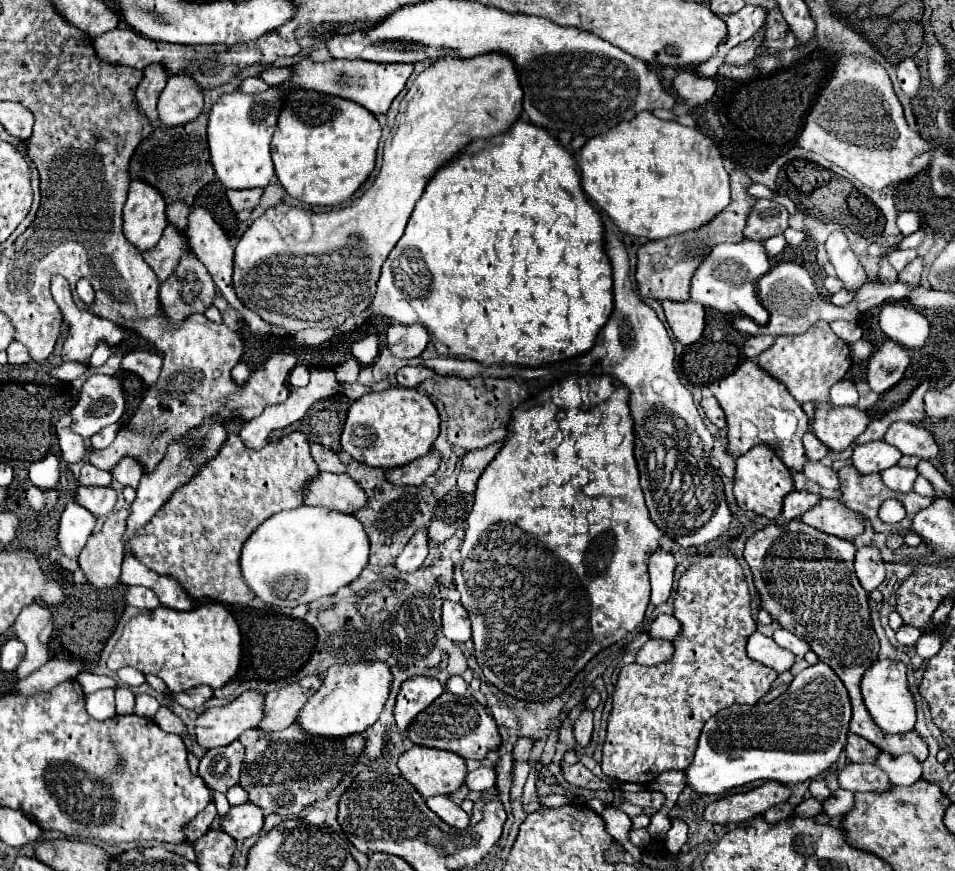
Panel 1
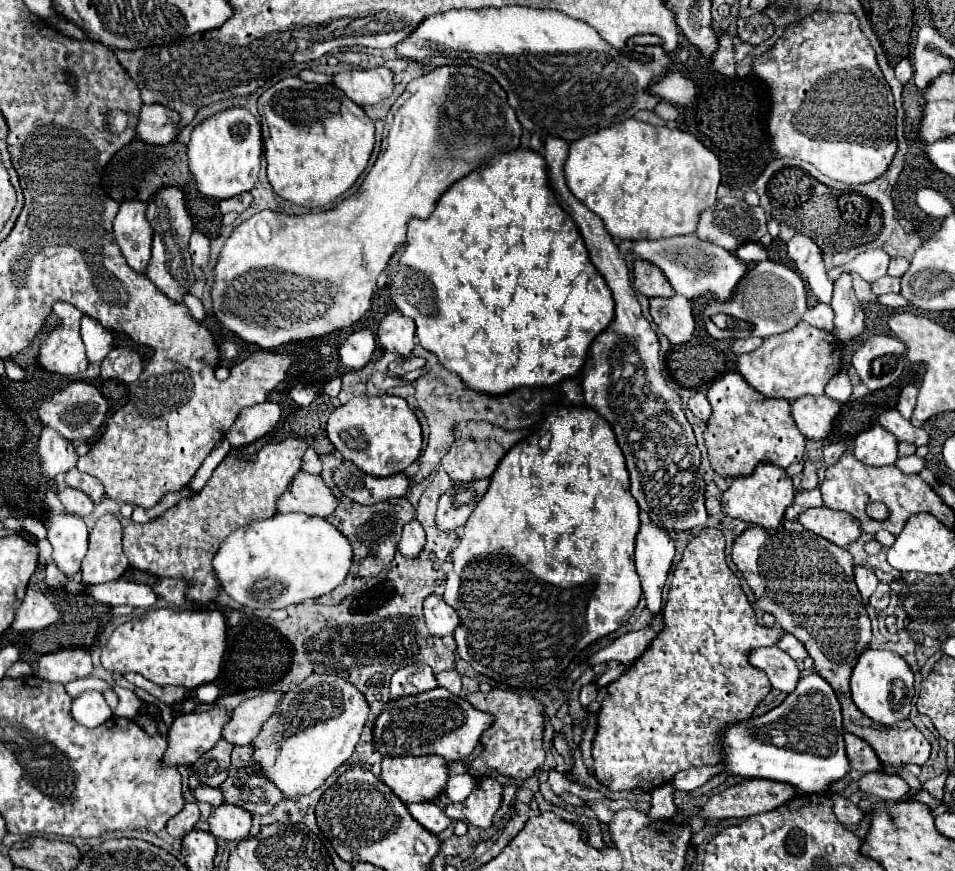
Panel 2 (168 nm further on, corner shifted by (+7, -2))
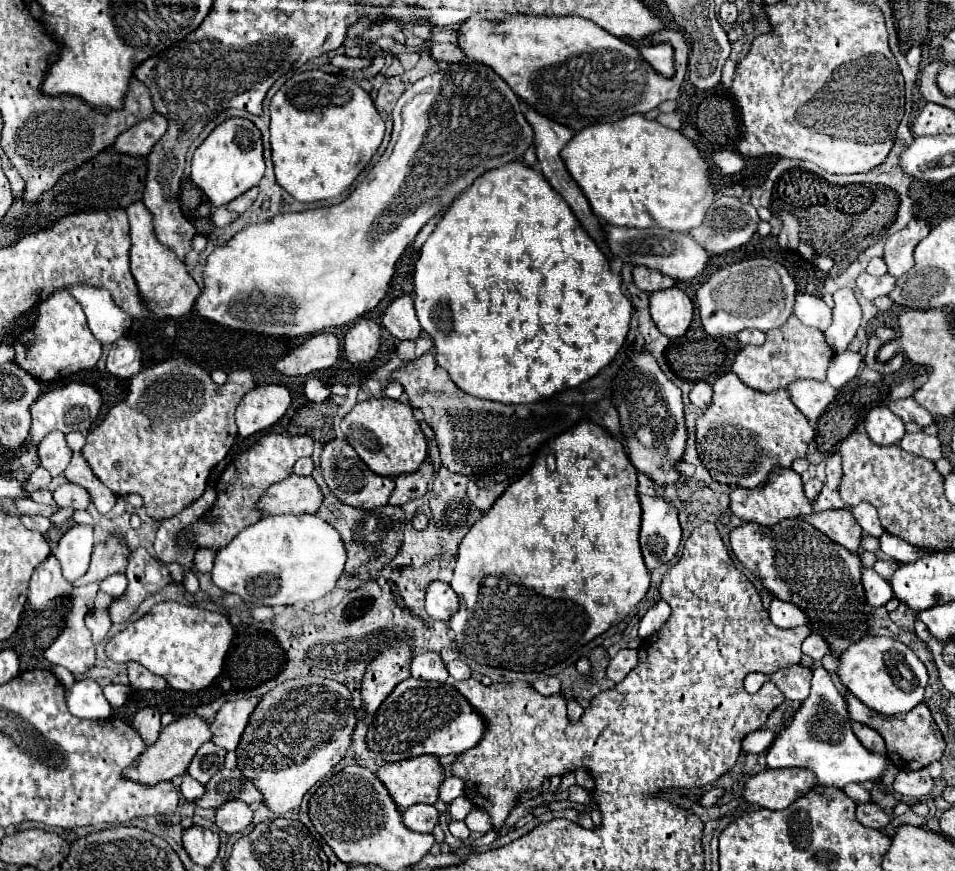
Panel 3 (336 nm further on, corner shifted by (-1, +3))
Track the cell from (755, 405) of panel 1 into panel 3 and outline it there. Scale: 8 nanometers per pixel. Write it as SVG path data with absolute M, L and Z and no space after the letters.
M725 373L713 383L711 405L703 411L703 415L695 419L695 429L697 429L695 437L699 459L711 473L713 481L737 487L759 487L761 483L767 481L771 469L791 467L793 459L807 455L807 447L815 437L815 429L809 425L807 417L793 405L785 389L777 389L773 393L761 393L747 387L733 373Z

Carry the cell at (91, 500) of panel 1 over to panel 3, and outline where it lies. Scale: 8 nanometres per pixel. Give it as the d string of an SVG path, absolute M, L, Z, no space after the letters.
M65 483L65 485L57 487L53 491L53 499L61 509L67 509L67 507L69 509L87 509L87 505L91 503L89 493L83 487L73 485L73 483Z

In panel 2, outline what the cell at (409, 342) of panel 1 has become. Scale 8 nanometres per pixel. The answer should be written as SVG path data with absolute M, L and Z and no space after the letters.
M389 312L379 324L377 338L387 352L407 358L415 348L415 324L411 318L405 318L397 312Z

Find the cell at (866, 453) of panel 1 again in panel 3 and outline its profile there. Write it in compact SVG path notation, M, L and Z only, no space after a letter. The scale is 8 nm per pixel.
M885 405L871 407L865 413L865 429L877 445L895 445L905 433L903 421L897 419L897 415L893 415L893 411Z

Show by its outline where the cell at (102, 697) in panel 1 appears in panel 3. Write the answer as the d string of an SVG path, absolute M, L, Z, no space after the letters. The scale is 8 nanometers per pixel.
M79 679L65 693L65 703L71 715L79 719L107 719L111 705L101 687L91 679Z

